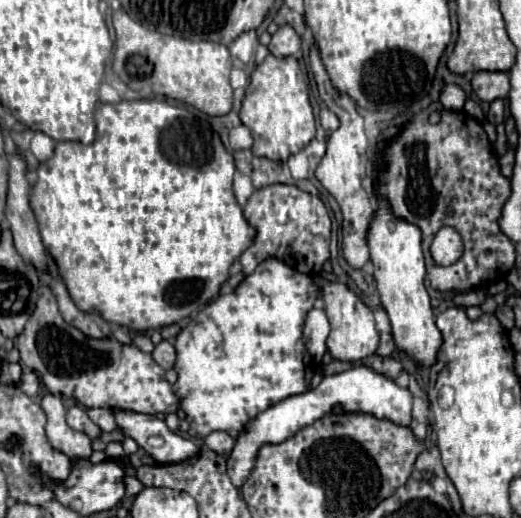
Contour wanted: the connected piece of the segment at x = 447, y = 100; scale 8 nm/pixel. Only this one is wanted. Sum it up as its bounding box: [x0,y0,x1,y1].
[440,84,466,112]

